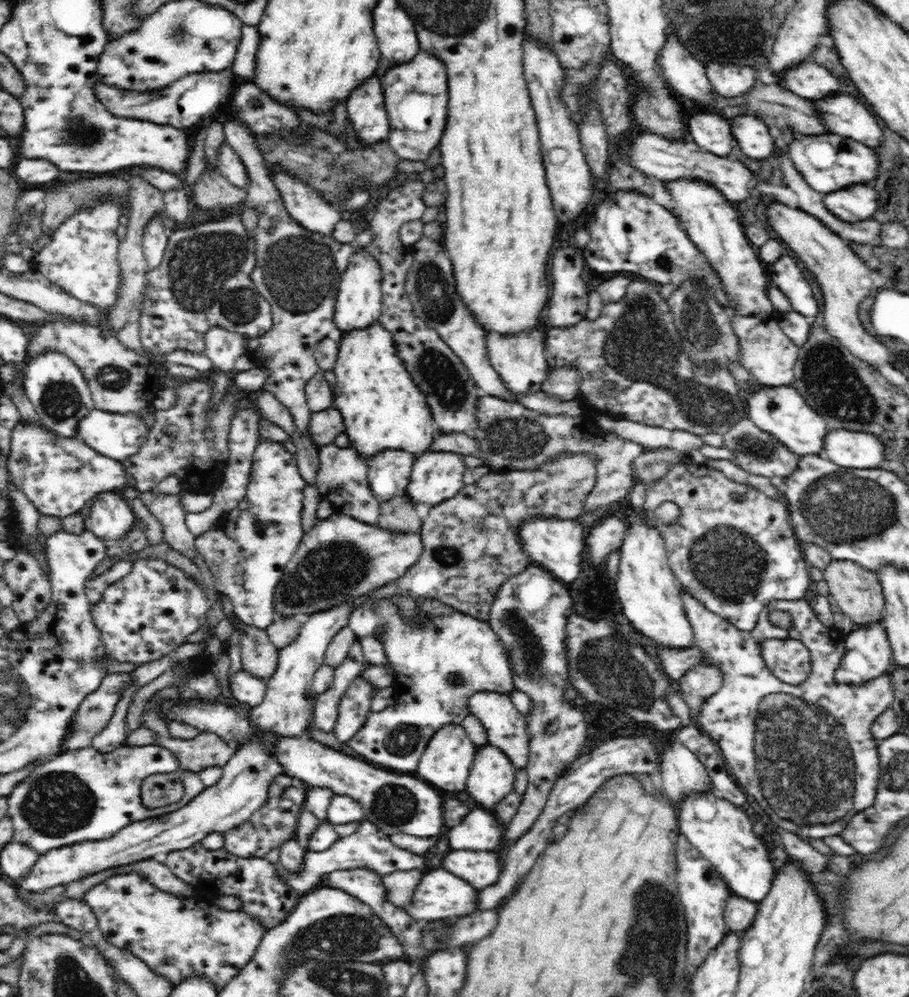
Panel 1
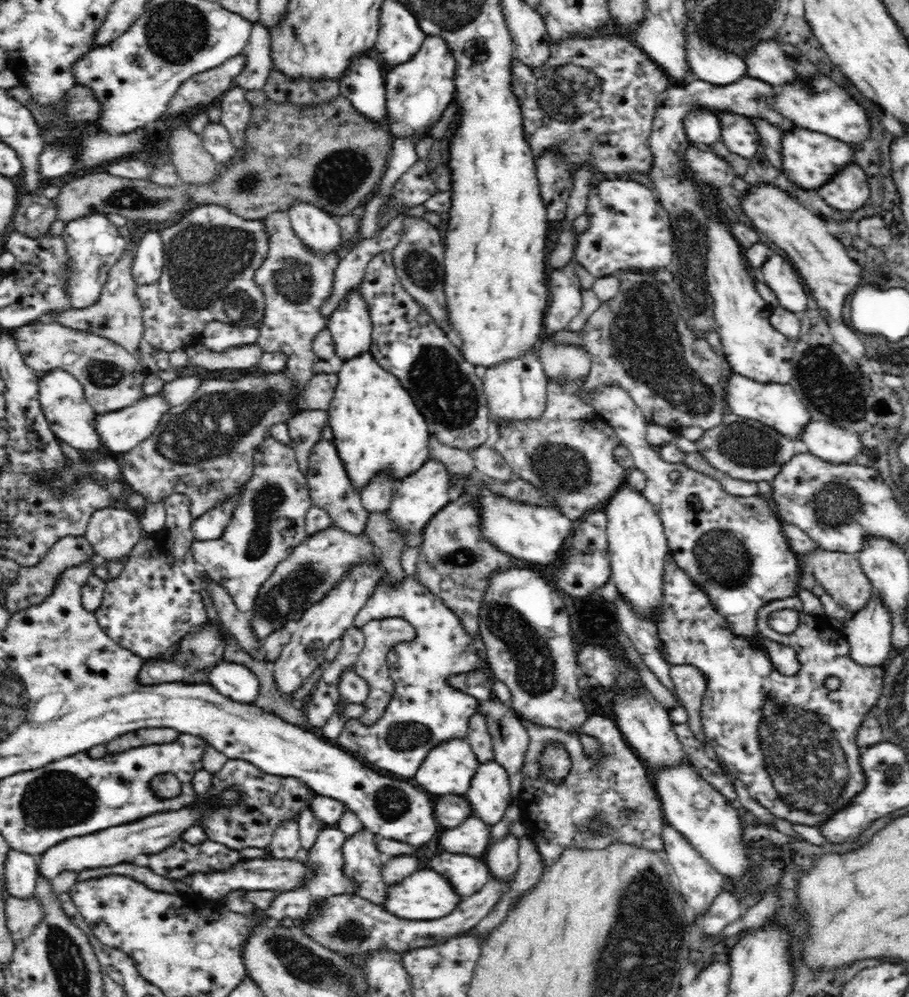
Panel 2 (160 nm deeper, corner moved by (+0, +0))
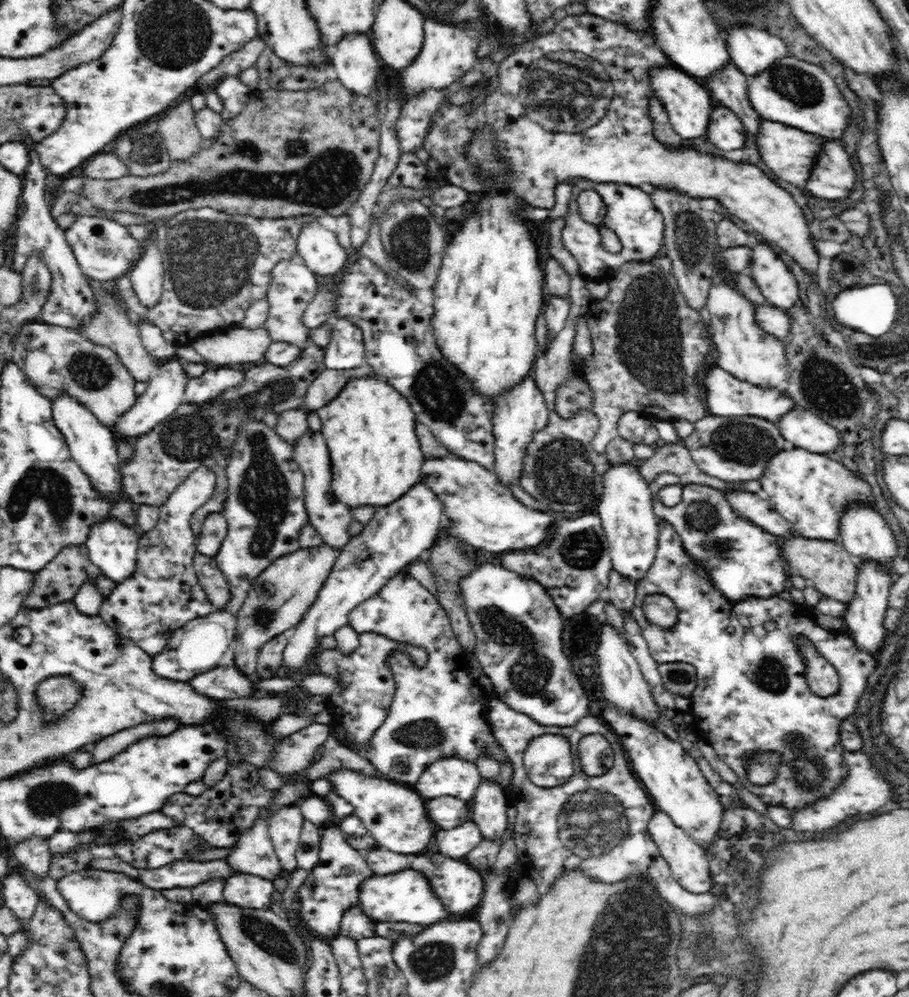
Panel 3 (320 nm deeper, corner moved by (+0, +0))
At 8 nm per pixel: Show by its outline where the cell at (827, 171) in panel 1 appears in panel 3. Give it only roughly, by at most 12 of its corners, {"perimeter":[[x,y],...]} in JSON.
{"perimeter":[[760,122],[756,147],[776,176],[805,187],[824,138]]}

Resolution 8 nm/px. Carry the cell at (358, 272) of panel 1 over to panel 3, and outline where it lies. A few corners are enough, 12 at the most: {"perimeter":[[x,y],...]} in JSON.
{"perimeter":[[338,318],[324,348],[324,368],[365,366],[362,331]]}

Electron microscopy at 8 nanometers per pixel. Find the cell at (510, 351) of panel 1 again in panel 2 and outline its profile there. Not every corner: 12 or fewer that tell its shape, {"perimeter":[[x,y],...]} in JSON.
{"perimeter":[[534,352],[486,369],[489,420],[541,417],[547,374]]}

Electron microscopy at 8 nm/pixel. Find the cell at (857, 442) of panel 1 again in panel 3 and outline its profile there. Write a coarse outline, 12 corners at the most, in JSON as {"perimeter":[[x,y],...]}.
{"perimeter":[[802,406],[778,420],[793,447],[828,454],[842,446],[838,430]]}

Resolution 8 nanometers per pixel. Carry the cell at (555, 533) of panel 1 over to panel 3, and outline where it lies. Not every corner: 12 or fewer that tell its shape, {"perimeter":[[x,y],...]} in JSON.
{"perimeter":[[449,453],[420,482],[476,552],[537,548],[554,516]]}

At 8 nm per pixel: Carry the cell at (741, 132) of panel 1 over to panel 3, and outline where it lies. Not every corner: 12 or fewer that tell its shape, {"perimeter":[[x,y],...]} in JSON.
{"perimeter":[[713,108],[706,138],[726,152],[743,149],[744,125]]}

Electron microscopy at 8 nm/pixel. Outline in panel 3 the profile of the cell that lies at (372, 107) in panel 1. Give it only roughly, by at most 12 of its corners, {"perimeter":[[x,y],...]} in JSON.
{"perimeter":[[367,35],[346,36],[328,61],[352,93],[375,92],[380,61]]}

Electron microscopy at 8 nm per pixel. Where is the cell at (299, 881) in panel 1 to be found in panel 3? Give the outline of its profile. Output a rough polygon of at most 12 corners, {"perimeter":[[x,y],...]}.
{"perimeter":[[224,859],[176,860],[140,869],[137,880],[162,890],[236,875]]}

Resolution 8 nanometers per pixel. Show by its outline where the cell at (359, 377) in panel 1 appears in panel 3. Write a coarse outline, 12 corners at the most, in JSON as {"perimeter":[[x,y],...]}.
{"perimeter":[[384,378],[315,413],[350,510],[420,482],[417,416]]}

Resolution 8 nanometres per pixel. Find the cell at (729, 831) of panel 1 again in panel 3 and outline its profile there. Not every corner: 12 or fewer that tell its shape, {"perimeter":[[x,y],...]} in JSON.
{"perimeter":[[601,715],[656,806],[706,848],[725,808],[697,762],[651,723]]}

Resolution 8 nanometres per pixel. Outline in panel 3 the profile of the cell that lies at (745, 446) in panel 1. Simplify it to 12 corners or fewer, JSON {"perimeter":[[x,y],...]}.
{"perimeter":[[759,416],[693,422],[682,444],[700,472],[759,480],[791,442]]}

